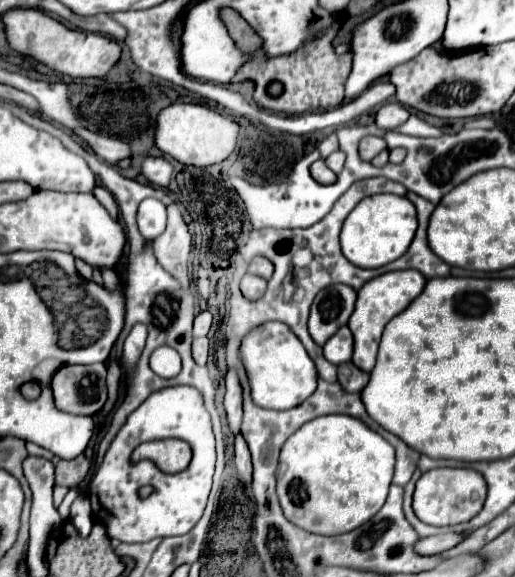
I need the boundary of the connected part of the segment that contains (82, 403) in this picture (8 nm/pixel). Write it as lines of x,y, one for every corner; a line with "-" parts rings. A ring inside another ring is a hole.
106,364
62,366
52,378
54,402
70,414
96,414
106,402

